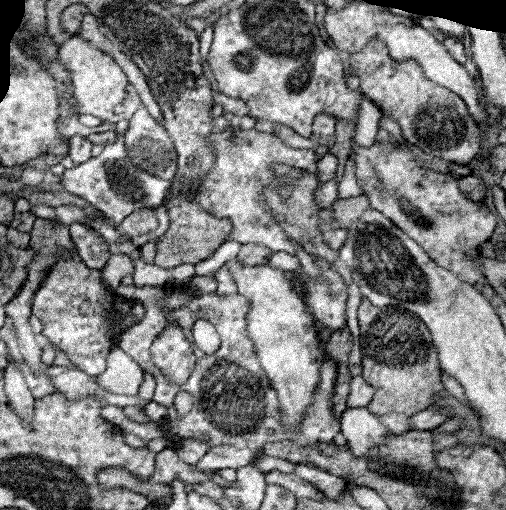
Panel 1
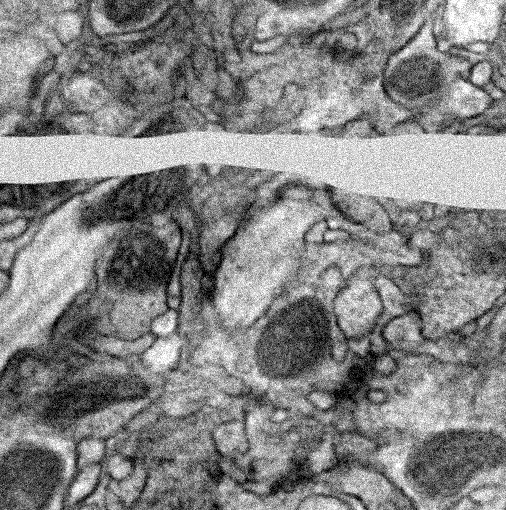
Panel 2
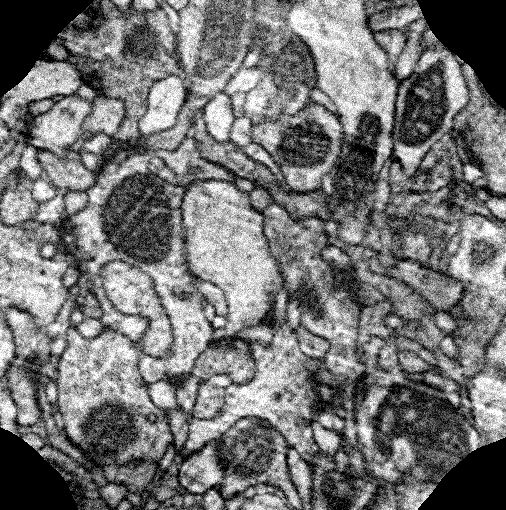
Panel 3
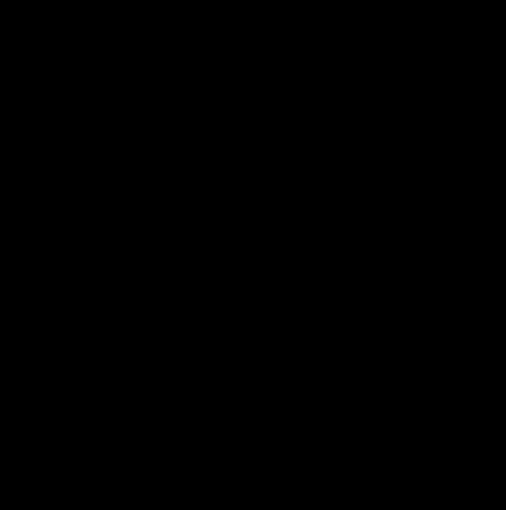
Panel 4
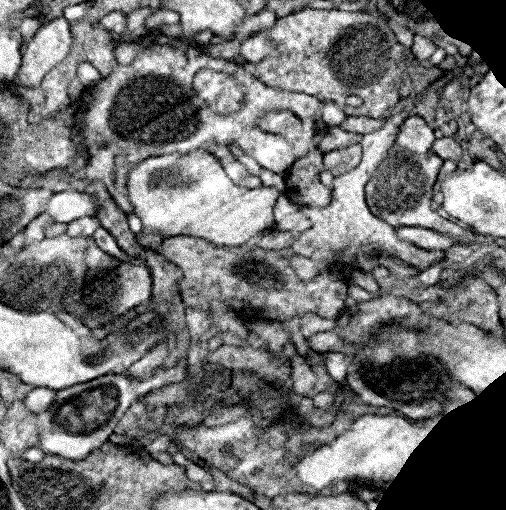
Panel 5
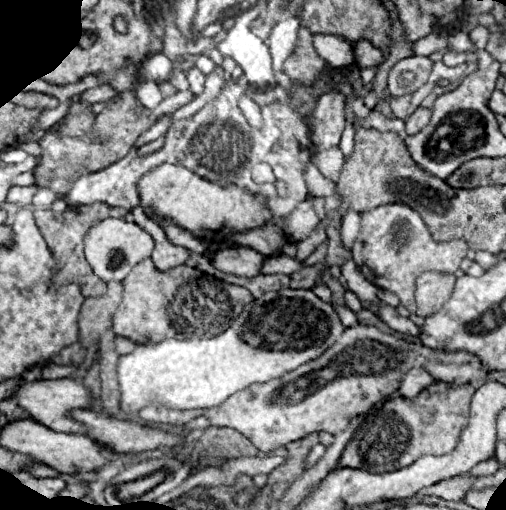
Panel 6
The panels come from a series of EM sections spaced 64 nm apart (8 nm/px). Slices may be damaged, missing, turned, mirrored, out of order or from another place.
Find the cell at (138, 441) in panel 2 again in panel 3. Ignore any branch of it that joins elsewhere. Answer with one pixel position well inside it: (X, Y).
(121, 57)

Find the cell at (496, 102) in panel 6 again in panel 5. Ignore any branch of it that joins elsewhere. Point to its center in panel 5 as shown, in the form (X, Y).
(448, 147)

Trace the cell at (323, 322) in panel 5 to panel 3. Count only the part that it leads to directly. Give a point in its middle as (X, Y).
(374, 345)

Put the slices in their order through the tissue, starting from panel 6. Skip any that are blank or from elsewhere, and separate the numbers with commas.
6, 1, 2, 3, 5

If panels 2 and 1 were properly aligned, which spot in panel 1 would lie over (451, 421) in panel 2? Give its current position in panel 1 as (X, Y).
(62, 452)

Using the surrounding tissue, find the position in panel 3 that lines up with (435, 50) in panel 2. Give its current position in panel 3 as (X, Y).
(262, 480)

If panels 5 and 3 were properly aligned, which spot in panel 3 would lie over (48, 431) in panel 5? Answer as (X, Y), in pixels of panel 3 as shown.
(438, 70)

